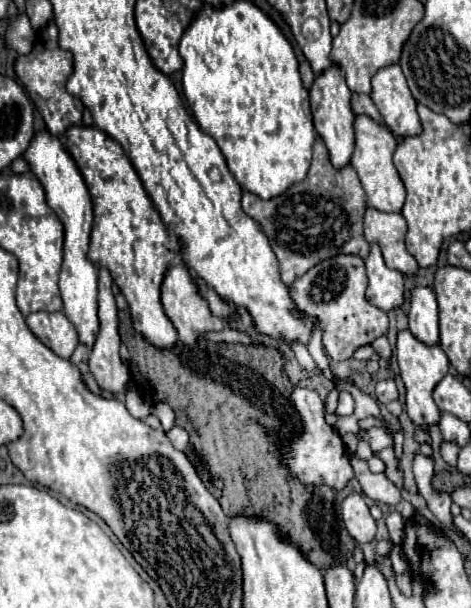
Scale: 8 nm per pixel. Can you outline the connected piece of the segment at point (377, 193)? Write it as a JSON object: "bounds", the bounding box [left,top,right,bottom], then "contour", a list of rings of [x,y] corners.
{"bounds":[351,115,405,213],"contour":[[[369,115],[355,117],[355,151],[351,157],[351,165],[355,165],[361,185],[367,193],[367,205],[379,211],[387,211],[387,213],[401,211],[405,203],[405,187],[393,165],[395,147],[397,147],[397,139],[385,125],[377,123]]]}

